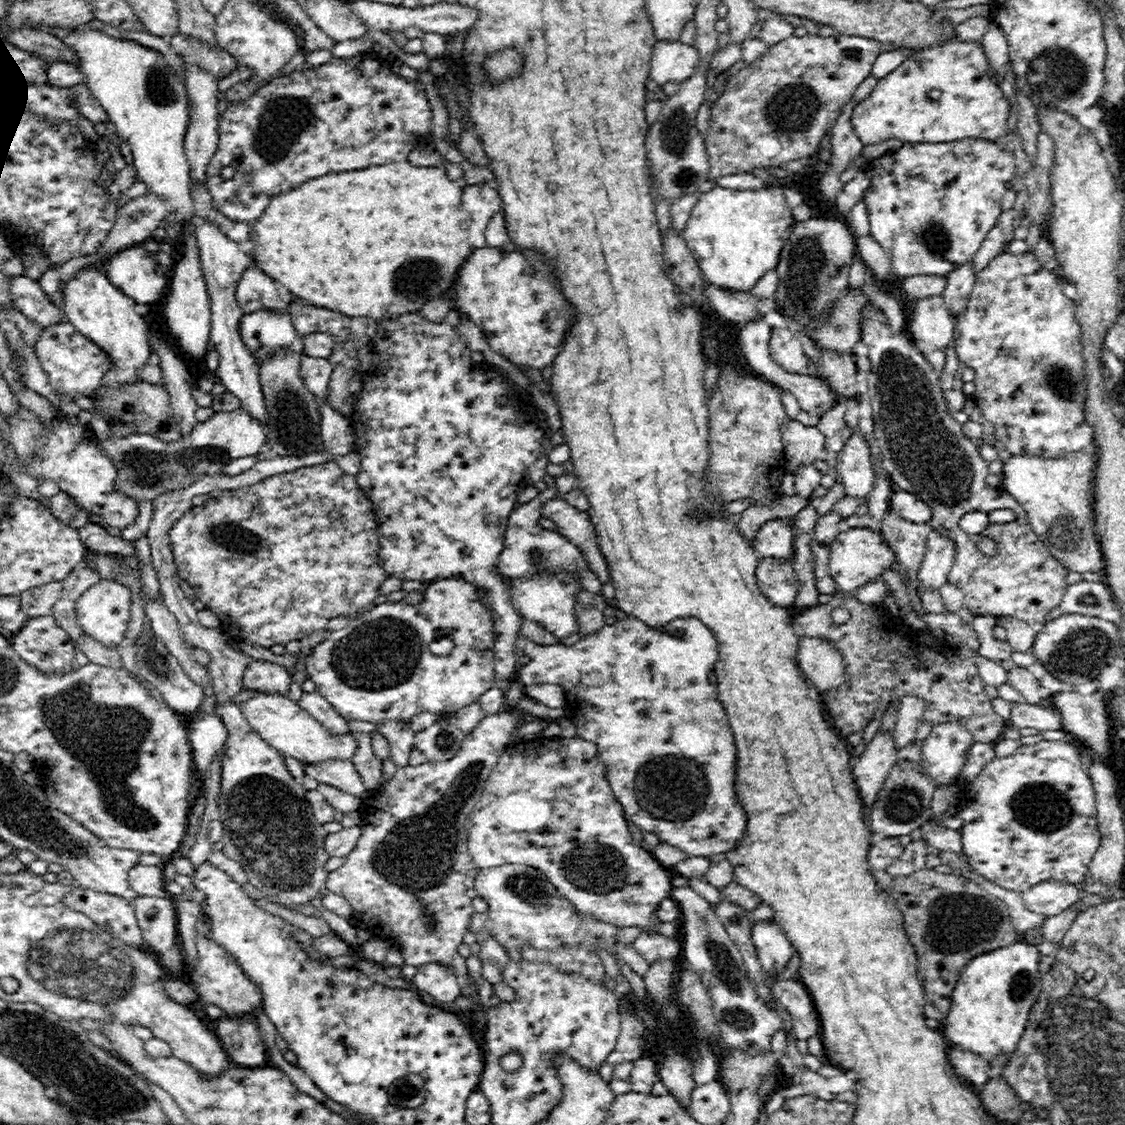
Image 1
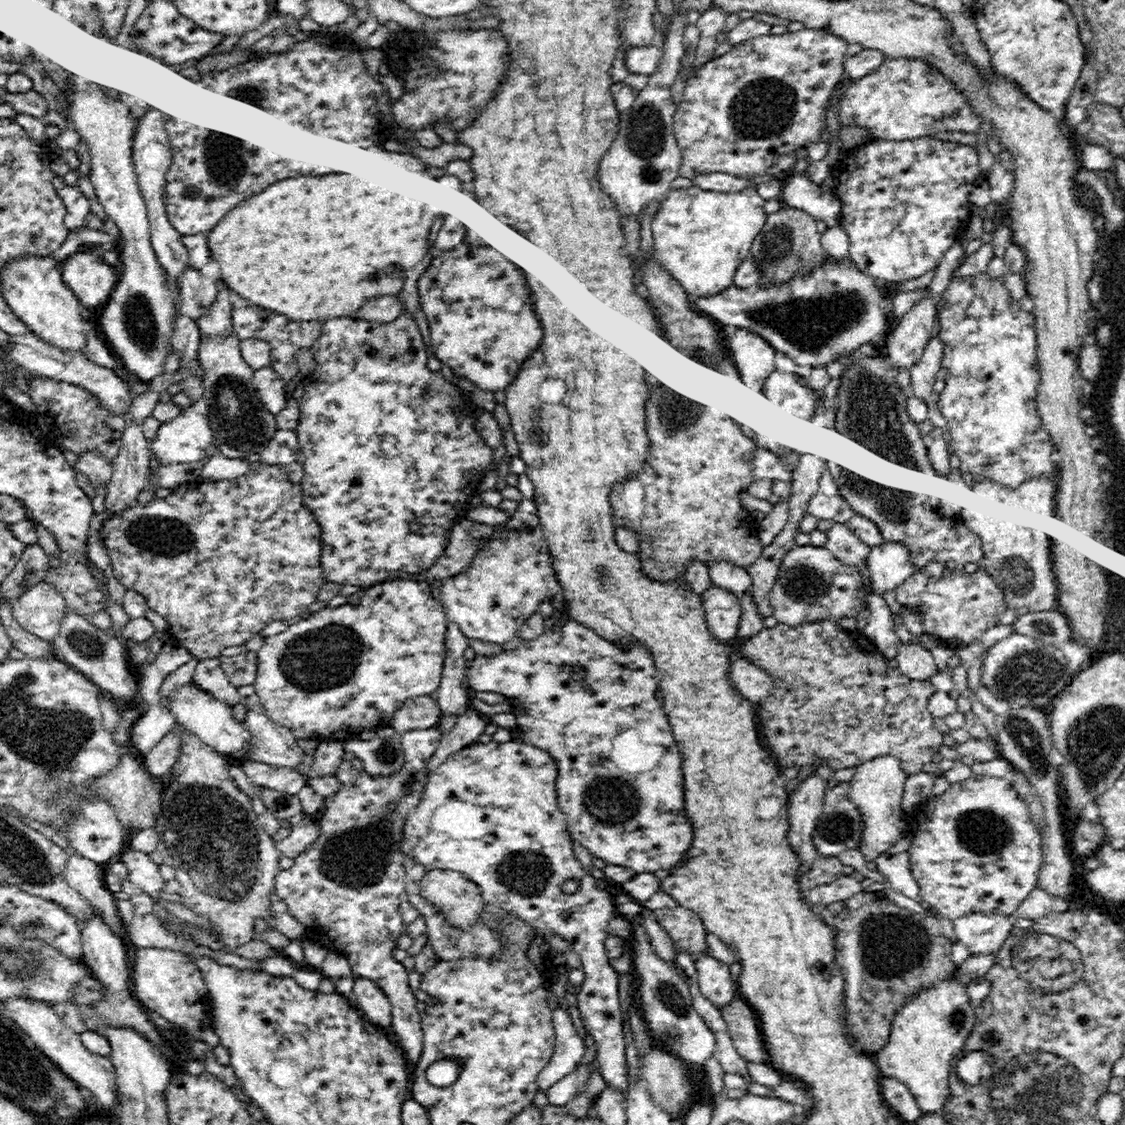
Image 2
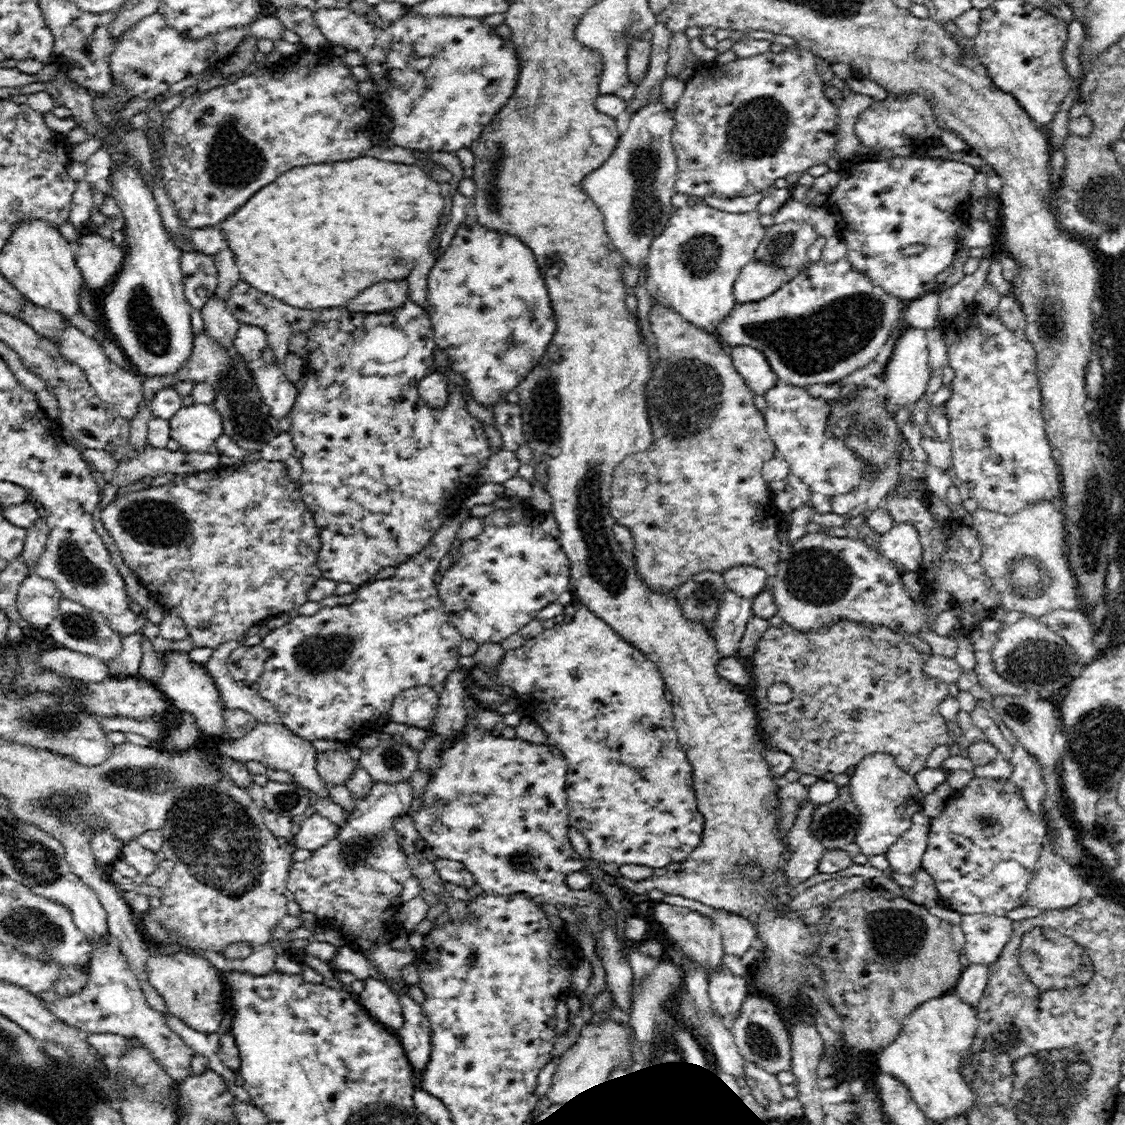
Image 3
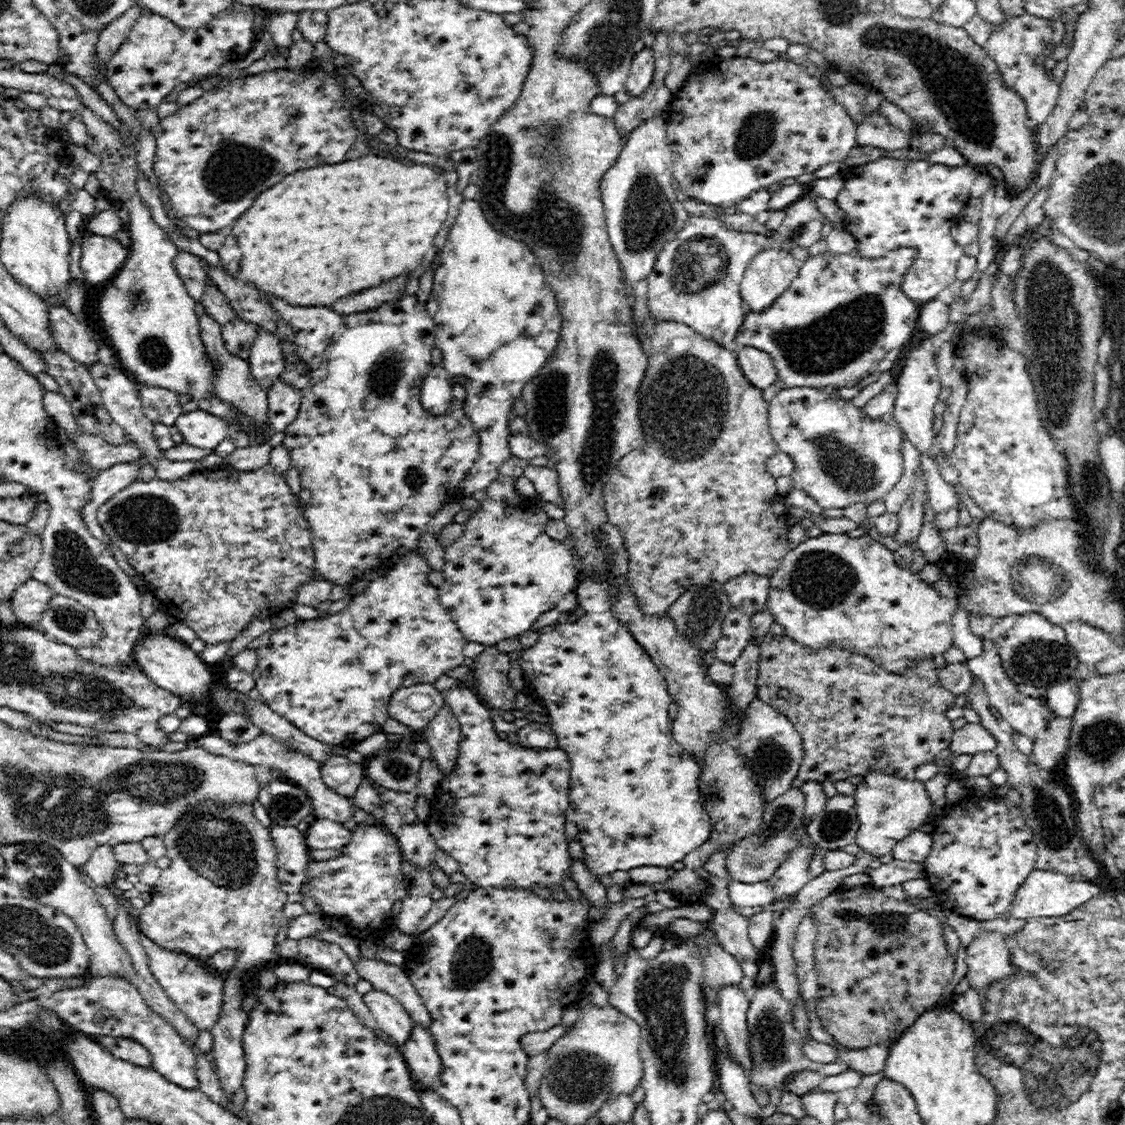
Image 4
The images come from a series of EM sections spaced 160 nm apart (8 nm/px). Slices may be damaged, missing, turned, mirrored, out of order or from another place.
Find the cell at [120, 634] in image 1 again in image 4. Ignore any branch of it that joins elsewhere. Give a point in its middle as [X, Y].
[30, 601]

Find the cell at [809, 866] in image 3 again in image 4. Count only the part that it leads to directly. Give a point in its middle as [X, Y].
[793, 876]

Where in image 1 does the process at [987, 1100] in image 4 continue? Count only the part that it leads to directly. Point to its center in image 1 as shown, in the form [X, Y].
[991, 1005]

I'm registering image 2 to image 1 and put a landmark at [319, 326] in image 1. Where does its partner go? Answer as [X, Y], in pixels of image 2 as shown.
[269, 332]

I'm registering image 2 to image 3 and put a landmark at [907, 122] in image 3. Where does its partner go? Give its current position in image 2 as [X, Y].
[915, 107]

